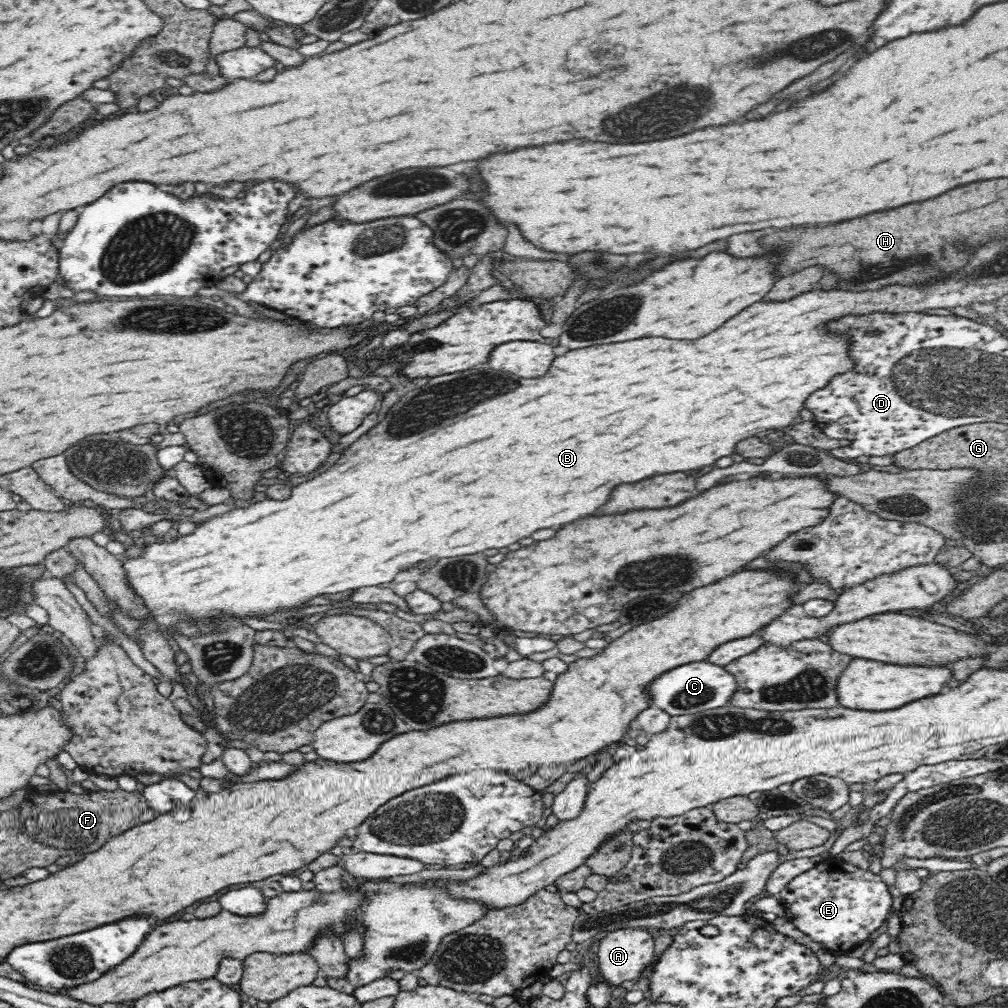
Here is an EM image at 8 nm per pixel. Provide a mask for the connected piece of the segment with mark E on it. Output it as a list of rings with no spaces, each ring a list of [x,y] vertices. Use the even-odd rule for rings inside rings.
[[[836,858],[794,876],[777,896],[786,904],[785,918],[835,956],[846,956],[878,930],[890,914],[893,899],[878,873]]]

